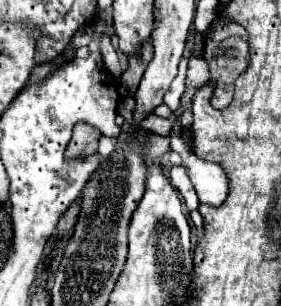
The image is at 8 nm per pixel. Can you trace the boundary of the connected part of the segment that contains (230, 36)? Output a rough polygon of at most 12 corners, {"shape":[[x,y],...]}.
{"shape":[[217,17],[203,45],[211,105],[233,101],[249,67],[249,35]]}

